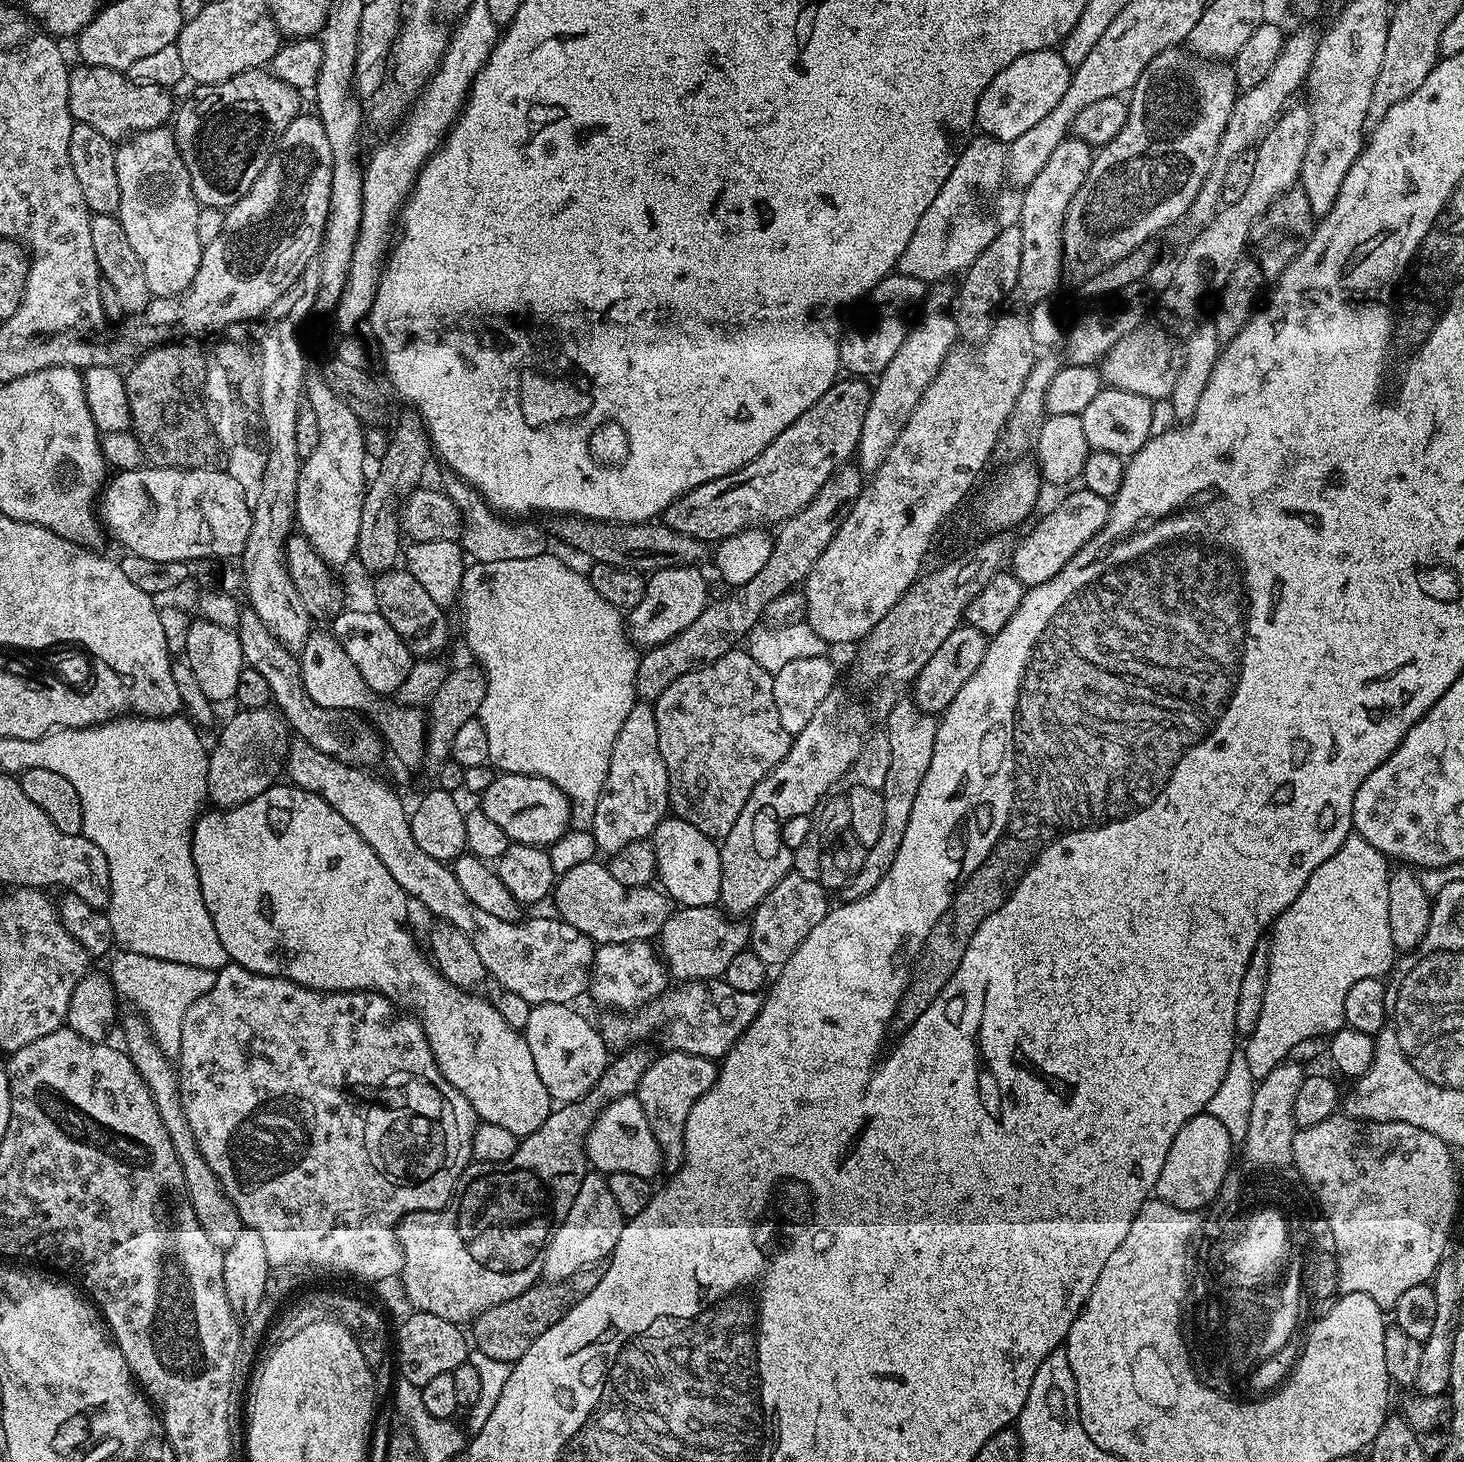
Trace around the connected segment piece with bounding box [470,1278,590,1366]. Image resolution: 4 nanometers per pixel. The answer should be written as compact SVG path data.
M580 1279L563 1283L557 1287L560 1289L556 1292L552 1289L555 1287L548 1284L533 1286L518 1294L518 1298L510 1298L510 1302L502 1302L483 1312L470 1324L470 1336L474 1341L475 1351L477 1348L486 1359L497 1360L505 1366L515 1364L522 1358L522 1354L526 1354L526 1350L530 1350L530 1346L534 1346L538 1338L542 1338L542 1334L546 1334L546 1330L550 1330L550 1326L558 1323L584 1297L590 1284L589 1281Z

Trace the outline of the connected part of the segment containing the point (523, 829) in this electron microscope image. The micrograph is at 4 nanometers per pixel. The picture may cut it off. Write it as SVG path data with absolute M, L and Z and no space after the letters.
M500 774L486 786L479 797L483 819L494 822L509 841L517 844L551 846L569 831L568 812L570 801L564 791L540 776L523 774Z

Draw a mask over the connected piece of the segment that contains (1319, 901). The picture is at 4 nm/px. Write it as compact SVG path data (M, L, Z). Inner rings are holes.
M1349 834L1340 849L1310 874L1302 894L1272 923L1266 998L1262 998L1258 1026L1242 1048L1257 1082L1285 1063L1299 1044L1345 1027L1343 1003L1356 982L1391 973L1398 953L1390 938L1387 863L1384 853L1370 842Z

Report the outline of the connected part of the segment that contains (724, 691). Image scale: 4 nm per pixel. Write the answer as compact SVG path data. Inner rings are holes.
M733 650L713 664L678 678L662 690L654 702L658 748L668 775L668 803L671 811L711 840L720 842L738 822L742 806L754 786L771 772L788 752L790 733L780 725L780 714L772 693L773 673L768 672L748 650Z

